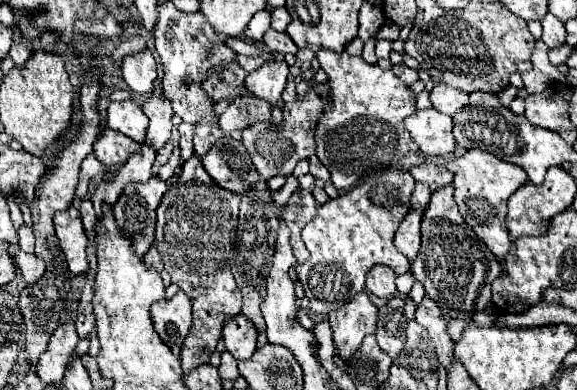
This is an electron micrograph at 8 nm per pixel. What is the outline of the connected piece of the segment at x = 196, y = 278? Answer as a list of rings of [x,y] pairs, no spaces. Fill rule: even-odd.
[[[198,156],[184,162],[178,184],[168,184],[168,192],[158,206],[156,246],[172,282],[192,300],[192,328],[180,352],[184,372],[210,360],[224,324],[242,312],[242,294],[230,272],[230,260],[236,252],[238,210],[240,196],[216,186],[214,180],[208,178]]]

